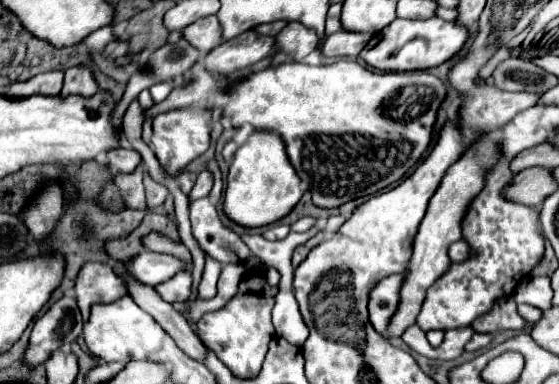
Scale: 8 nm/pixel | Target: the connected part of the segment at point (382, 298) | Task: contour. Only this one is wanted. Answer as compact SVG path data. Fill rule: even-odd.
M409 271L389 275L389 277L381 279L381 283L377 283L375 289L371 291L369 319L375 327L375 331L381 335L387 333L389 321L399 307L399 291L401 291L401 285L403 285L407 275L409 275Z

